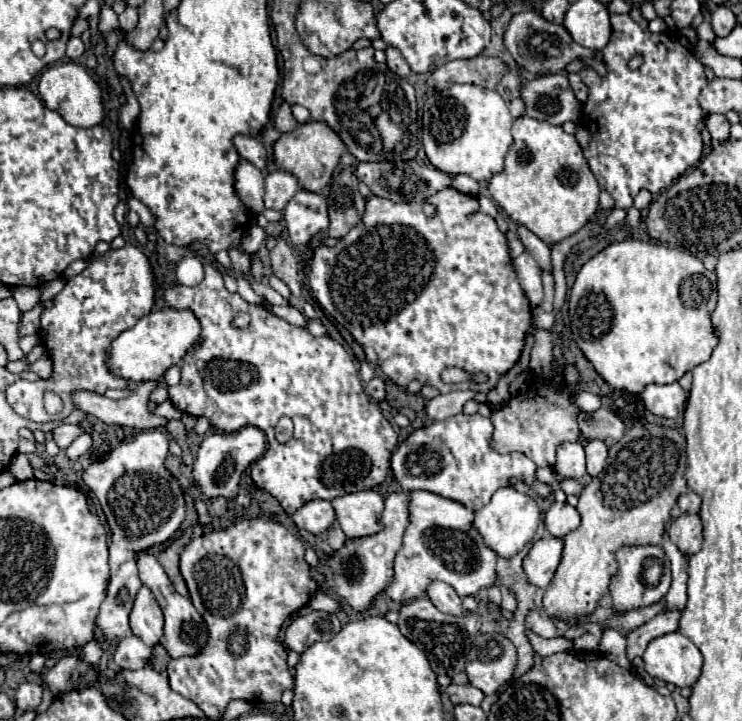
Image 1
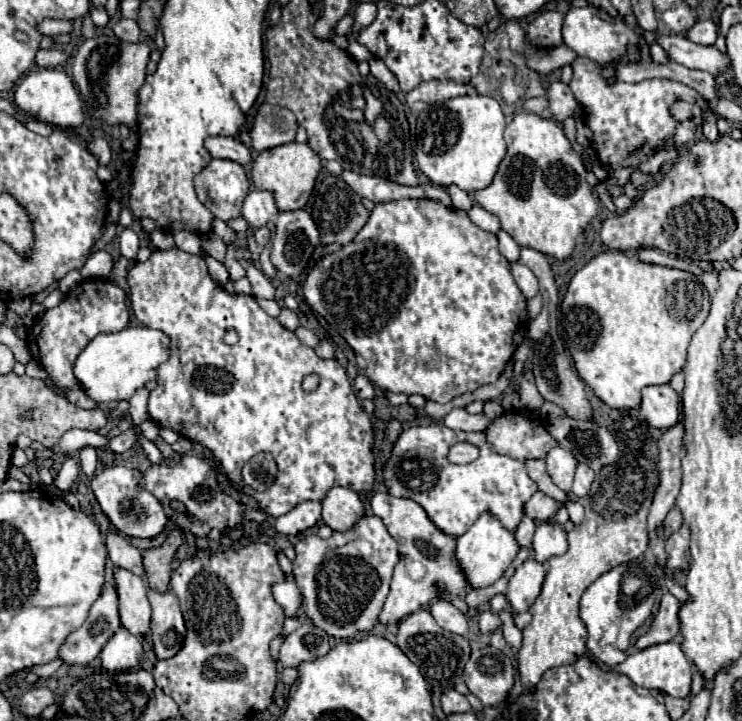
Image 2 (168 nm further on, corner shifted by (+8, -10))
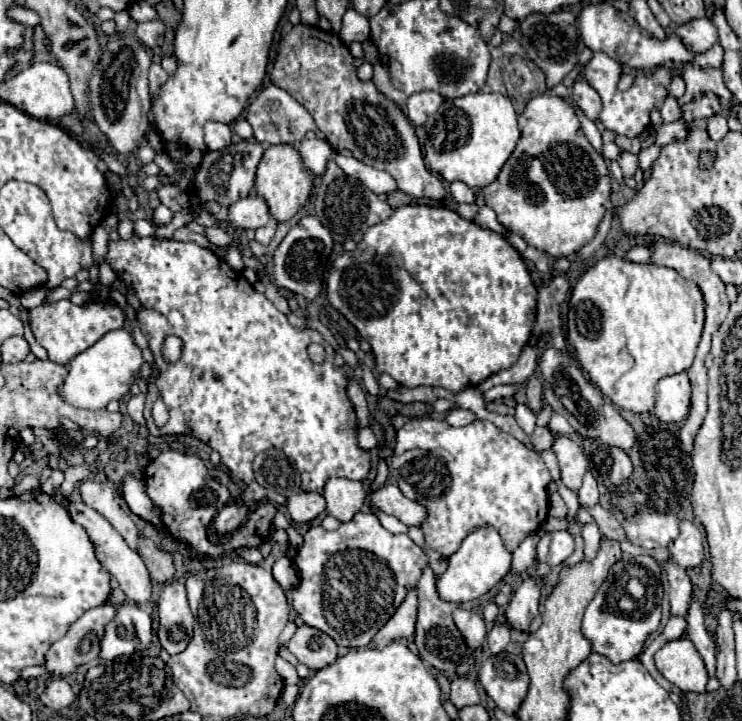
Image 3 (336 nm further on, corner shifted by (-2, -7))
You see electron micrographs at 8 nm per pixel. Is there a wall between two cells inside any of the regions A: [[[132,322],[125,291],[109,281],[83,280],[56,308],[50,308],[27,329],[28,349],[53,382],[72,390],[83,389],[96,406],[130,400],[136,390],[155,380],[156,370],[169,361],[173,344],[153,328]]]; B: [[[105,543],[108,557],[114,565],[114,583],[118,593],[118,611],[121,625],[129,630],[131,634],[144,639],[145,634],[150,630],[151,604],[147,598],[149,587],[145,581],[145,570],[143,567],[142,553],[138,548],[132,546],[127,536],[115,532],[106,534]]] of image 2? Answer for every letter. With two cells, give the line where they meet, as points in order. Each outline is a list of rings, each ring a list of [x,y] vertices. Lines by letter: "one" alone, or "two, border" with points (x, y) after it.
A: two, border (131, 323), (117, 331), (98, 333), (79, 352), (74, 359), (71, 370), (81, 388)
B: two, border (114, 565), (119, 565), (144, 577)

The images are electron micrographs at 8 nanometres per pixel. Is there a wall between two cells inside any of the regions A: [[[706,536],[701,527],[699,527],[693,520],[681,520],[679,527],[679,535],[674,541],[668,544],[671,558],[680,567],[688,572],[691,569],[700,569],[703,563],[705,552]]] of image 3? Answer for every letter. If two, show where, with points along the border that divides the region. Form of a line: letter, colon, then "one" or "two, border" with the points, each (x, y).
A: one

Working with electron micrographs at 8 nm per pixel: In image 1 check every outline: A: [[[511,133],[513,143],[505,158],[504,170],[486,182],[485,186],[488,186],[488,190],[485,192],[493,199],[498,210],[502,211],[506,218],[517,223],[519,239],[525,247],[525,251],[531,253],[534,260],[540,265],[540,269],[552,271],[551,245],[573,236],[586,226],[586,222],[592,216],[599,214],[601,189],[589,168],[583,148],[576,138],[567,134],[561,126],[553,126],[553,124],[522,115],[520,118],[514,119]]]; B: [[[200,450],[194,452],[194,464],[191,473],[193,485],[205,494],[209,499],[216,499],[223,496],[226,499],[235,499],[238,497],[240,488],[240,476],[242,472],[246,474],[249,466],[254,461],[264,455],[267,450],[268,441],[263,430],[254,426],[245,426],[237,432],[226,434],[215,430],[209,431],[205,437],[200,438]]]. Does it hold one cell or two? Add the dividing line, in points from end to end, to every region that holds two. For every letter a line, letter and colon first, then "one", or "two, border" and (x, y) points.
A: two, border (517, 225), (525, 225), (550, 245)
B: one

